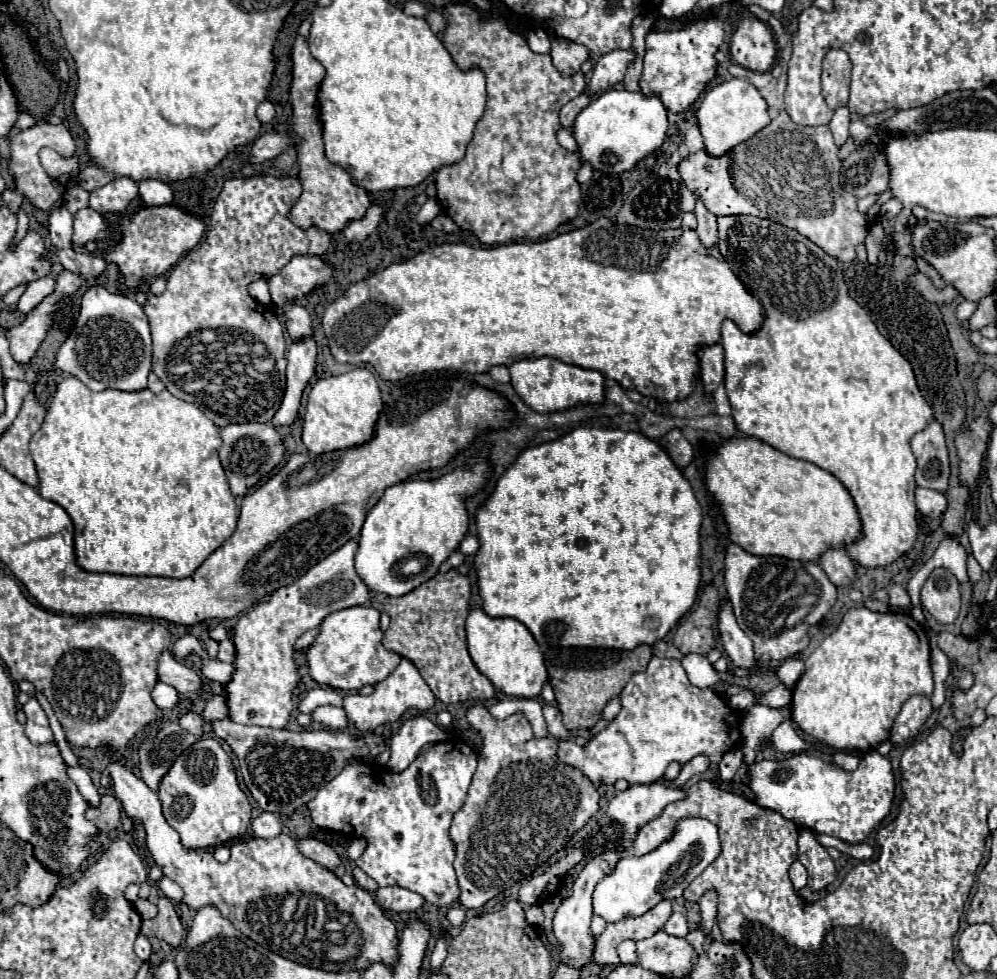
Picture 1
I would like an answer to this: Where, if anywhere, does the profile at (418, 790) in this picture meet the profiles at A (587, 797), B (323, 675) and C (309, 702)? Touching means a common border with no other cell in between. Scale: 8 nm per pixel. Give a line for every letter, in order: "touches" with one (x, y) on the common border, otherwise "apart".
A: touches (449, 831)
B: apart
C: apart

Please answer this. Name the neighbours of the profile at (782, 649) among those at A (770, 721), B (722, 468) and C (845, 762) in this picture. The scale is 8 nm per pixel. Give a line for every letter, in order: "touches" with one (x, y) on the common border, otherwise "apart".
A: apart
B: touches (770, 555)
C: apart

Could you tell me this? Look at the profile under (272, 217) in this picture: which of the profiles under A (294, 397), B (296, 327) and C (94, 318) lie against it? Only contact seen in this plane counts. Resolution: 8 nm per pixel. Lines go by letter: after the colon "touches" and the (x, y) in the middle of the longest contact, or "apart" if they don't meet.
A: touches (285, 382)
B: touches (285, 331)
C: touches (150, 337)

